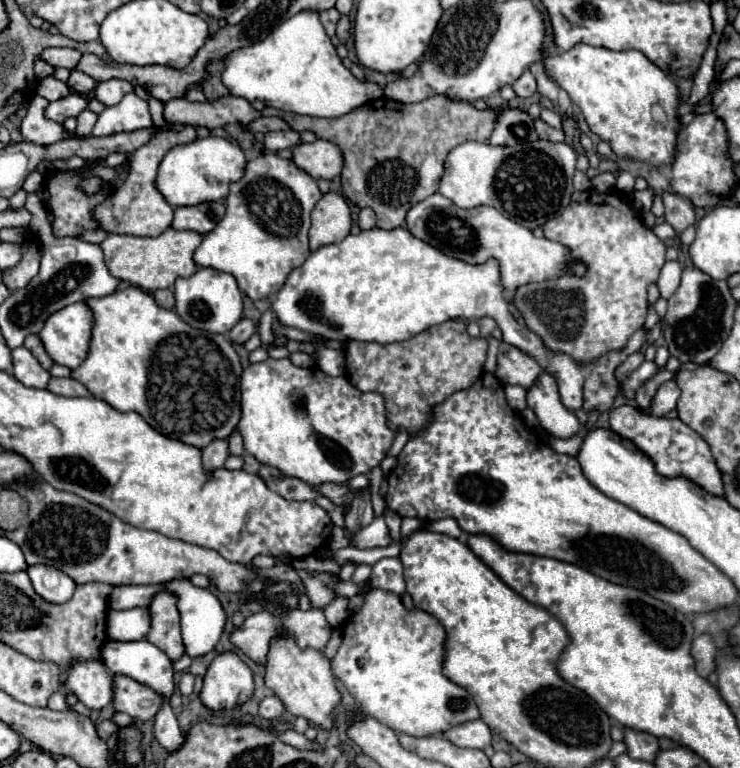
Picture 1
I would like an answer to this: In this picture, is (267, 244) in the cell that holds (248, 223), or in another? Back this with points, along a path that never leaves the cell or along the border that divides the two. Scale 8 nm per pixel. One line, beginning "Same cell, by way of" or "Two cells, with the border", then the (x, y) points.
Same cell, by way of (256, 246)

